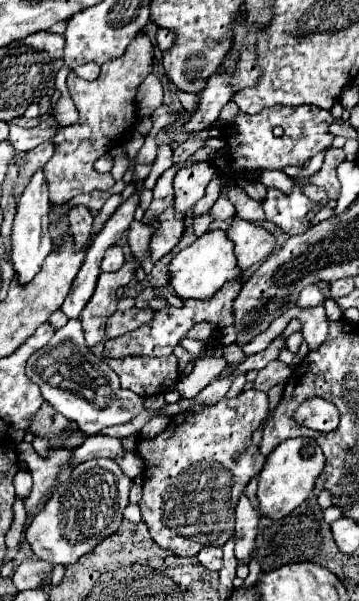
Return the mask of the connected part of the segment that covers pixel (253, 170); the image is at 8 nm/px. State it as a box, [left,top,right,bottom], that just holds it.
[211,105,333,181]

